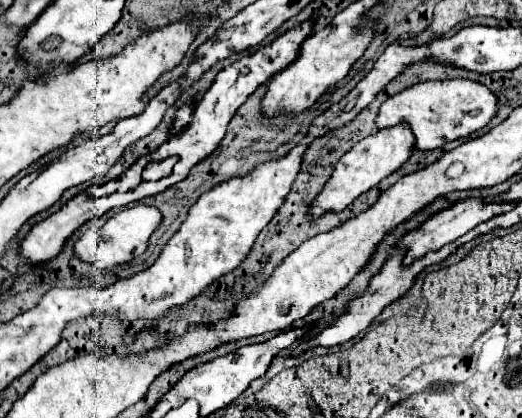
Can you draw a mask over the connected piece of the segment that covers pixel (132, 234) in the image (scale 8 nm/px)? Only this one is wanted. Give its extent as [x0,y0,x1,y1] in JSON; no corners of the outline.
[73,205,161,269]

